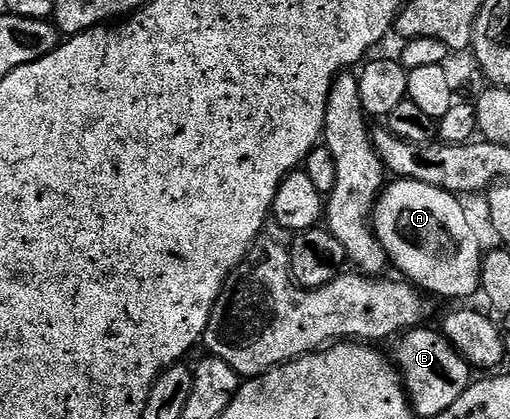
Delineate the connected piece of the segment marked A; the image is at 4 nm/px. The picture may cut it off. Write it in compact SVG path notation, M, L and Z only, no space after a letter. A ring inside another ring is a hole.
M397 178L391 183L384 187L373 213L375 236L386 250L388 257L404 272L402 275L424 293L432 297L444 296L447 300L459 300L455 302L470 301L467 299L474 292L476 295L482 285L483 251L466 220L467 212L462 208L460 199L452 192L413 179Z

